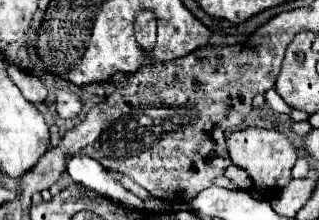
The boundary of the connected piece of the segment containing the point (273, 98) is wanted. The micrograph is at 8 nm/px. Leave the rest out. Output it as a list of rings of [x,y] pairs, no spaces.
[[[274,88],[268,90],[265,93],[266,102],[270,105],[270,107],[277,113],[289,114],[292,110],[283,99],[277,94]]]

